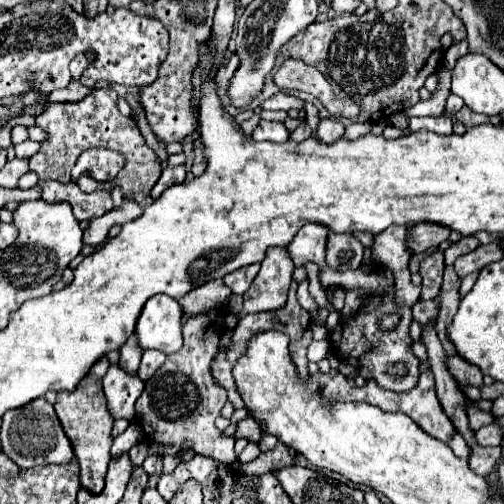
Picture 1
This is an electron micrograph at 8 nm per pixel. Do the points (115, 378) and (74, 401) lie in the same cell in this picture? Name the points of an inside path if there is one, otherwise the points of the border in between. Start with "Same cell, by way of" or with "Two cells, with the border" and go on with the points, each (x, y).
Two cells, with the border (111, 366), (108, 372), (106, 372), (106, 375), (103, 379), (103, 391), (106, 400), (108, 401), (109, 413), (112, 414), (112, 416), (115, 419)

